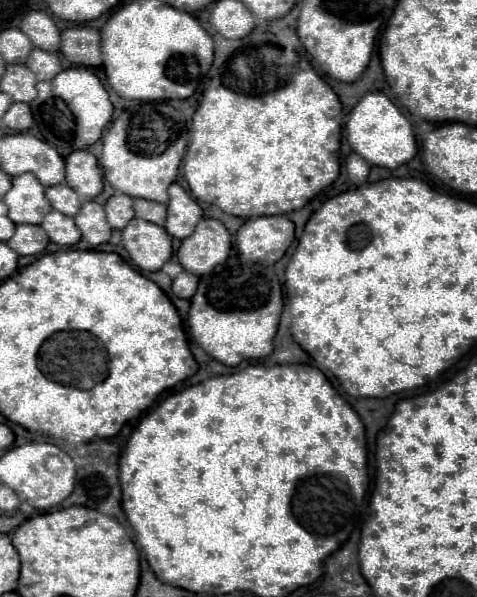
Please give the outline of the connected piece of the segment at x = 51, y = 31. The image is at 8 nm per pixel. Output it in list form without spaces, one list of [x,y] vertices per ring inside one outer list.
[[[30,12],[22,20],[20,30],[24,30],[24,34],[30,36],[34,46],[42,50],[56,52],[60,48],[60,28],[46,12]]]

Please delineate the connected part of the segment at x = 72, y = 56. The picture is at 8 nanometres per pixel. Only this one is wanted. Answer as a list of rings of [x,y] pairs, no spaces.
[[[70,26],[62,30],[62,54],[76,66],[100,66],[100,32],[90,26]]]

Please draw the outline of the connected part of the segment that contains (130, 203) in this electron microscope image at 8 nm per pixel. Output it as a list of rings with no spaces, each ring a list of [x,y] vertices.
[[[114,194],[106,202],[106,216],[112,228],[124,228],[134,218],[134,198],[128,194]]]

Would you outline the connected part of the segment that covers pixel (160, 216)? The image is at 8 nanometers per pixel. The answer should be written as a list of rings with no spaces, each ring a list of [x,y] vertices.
[[[138,198],[136,200],[136,216],[144,218],[148,222],[154,222],[158,226],[166,224],[166,206],[154,200],[146,200],[146,198]]]

